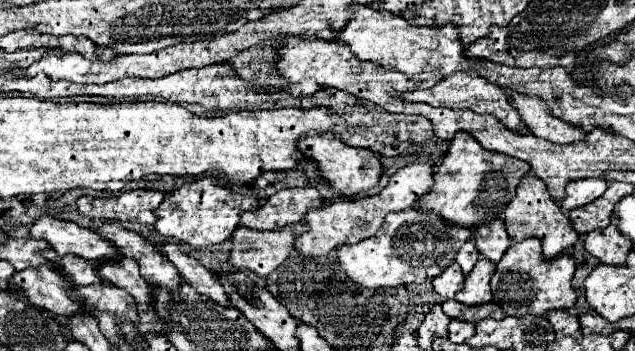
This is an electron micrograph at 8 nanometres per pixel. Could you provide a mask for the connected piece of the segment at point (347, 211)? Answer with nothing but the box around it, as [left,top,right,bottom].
[295,161,433,255]

